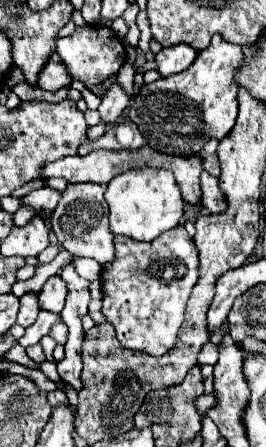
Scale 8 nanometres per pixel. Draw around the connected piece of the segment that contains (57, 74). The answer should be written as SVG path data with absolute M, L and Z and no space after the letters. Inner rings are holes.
M55 52L51 58L49 58L49 64L45 64L45 68L41 70L41 80L39 80L39 88L47 90L47 92L57 92L65 86L71 86L73 78L71 74L67 72L63 60L59 58L59 54Z

